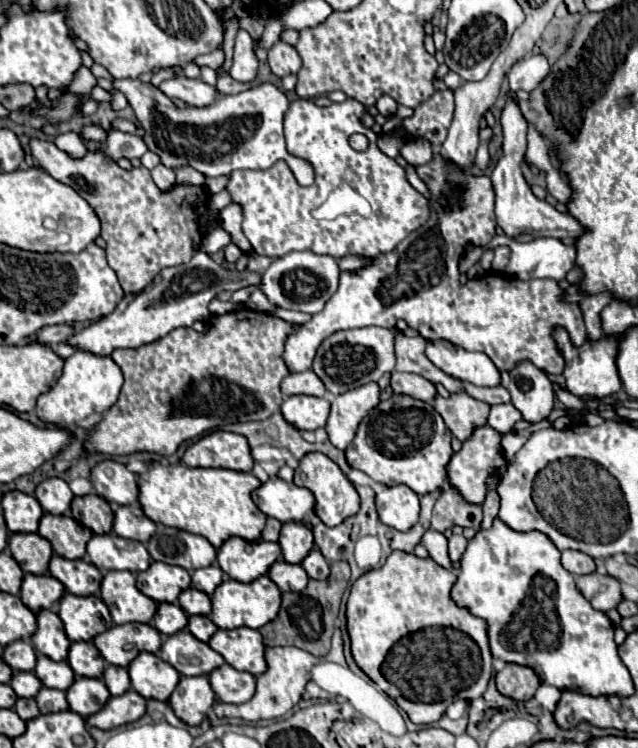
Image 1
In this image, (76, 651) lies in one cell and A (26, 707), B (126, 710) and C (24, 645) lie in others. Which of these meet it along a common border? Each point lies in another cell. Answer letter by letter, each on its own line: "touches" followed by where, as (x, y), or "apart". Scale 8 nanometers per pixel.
A: apart
B: apart
C: apart

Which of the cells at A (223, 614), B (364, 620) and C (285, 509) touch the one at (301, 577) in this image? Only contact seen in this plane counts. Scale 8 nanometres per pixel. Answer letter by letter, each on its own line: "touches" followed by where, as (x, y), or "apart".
A: touches (274, 582)
B: apart
C: apart

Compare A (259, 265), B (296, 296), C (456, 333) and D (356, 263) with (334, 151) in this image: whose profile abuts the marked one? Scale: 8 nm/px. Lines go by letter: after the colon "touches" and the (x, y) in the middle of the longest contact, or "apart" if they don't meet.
A: touches (262, 255)
B: touches (307, 251)
C: touches (409, 234)
D: touches (356, 256)

